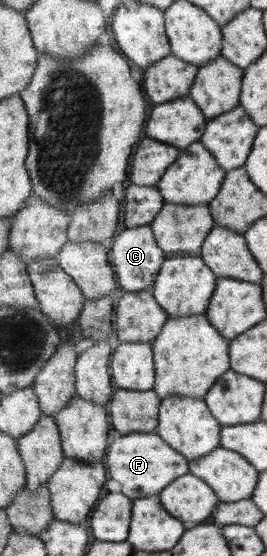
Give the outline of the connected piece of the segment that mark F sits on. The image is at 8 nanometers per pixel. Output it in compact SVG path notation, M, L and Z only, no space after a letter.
M155 432L133 433L115 439L109 446L105 460L110 477L120 483L121 492L133 501L161 494L172 481L190 472L188 458Z

